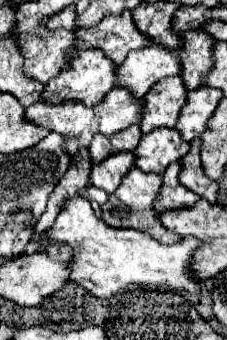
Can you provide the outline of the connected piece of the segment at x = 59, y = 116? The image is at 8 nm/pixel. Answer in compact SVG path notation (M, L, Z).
M114 87L112 93L108 93L108 97L104 97L102 103L94 105L94 107L86 107L82 101L66 101L64 105L44 105L44 103L34 103L30 107L26 107L26 117L42 127L46 127L48 131L56 131L62 133L66 137L66 151L76 155L78 149L88 147L92 137L96 133L102 135L114 135L122 129L126 129L128 125L140 123L140 113L144 107L144 99L134 97L128 89L124 87Z

